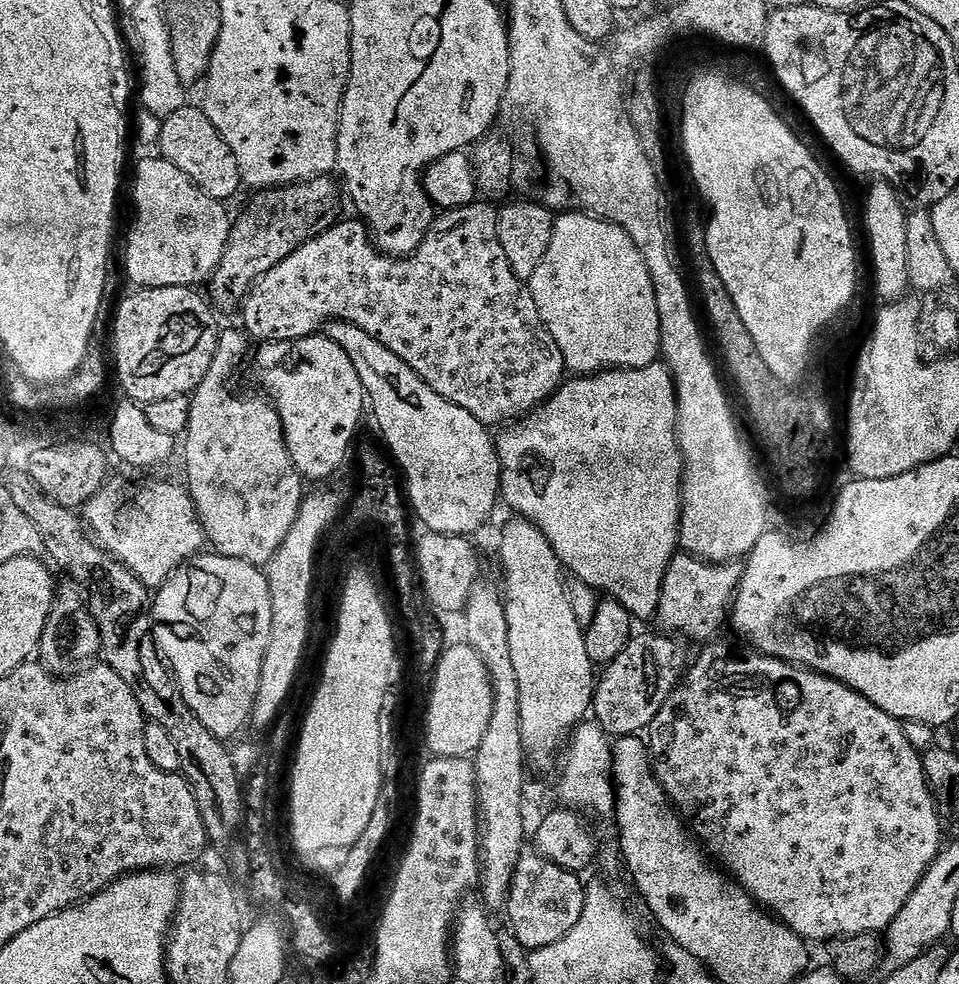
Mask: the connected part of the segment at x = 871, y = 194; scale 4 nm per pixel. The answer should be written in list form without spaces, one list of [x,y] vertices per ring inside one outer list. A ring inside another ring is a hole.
[[[873,183],[864,200],[864,228],[868,231],[868,248],[872,251],[872,280],[881,301],[895,302],[909,291],[906,274],[906,222],[908,212],[901,193],[890,184]]]

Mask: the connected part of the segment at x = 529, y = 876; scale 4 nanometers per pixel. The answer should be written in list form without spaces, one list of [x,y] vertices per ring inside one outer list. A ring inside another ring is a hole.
[[[526,848],[520,853],[511,882],[511,894],[505,904],[512,922],[513,935],[525,951],[544,949],[560,941],[578,924],[585,909],[587,887],[577,873],[558,867],[546,860],[535,849]]]

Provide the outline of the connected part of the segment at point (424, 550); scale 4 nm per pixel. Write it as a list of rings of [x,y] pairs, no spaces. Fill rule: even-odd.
[[[425,531],[423,535],[421,540],[419,537],[415,541],[414,555],[416,566],[420,570],[420,582],[424,586],[424,594],[428,597],[429,604],[441,613],[463,613],[464,603],[472,595],[472,590],[478,583],[476,575],[480,572],[476,552],[472,549],[472,540],[467,535],[447,536],[430,531]]]

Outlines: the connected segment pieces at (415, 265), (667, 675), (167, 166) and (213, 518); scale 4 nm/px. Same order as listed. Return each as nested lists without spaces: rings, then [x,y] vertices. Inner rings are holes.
[[[483,202],[441,211],[433,219],[432,225],[429,226],[426,236],[422,238],[416,253],[403,258],[385,256],[384,253],[378,251],[372,242],[367,224],[356,218],[353,220],[341,219],[322,234],[315,236],[310,242],[298,246],[298,250],[294,250],[294,254],[290,254],[290,258],[278,262],[278,266],[274,266],[274,270],[267,272],[248,291],[248,297],[245,298],[238,312],[238,315],[244,319],[243,331],[253,341],[260,340],[259,342],[277,344],[278,342],[300,340],[304,336],[317,335],[325,324],[333,320],[348,322],[358,326],[358,330],[366,330],[366,334],[370,334],[370,338],[382,342],[382,346],[386,346],[391,352],[398,354],[398,358],[402,358],[402,362],[406,362],[406,366],[410,366],[410,370],[414,374],[418,374],[418,378],[422,378],[422,382],[426,382],[426,386],[430,386],[430,390],[434,390],[434,394],[442,394],[442,398],[446,398],[446,402],[454,402],[454,406],[462,406],[462,410],[474,414],[474,418],[478,418],[478,422],[482,422],[486,426],[493,426],[492,424],[504,426],[509,422],[515,422],[527,416],[532,409],[540,407],[560,387],[565,379],[566,369],[562,354],[558,350],[550,330],[546,330],[546,326],[538,314],[538,306],[534,306],[532,291],[528,289],[525,281],[517,278],[514,270],[510,270],[510,262],[506,262],[502,242],[498,242],[496,214],[495,207],[491,208],[490,205],[483,204]]]
[[[652,632],[645,636],[633,635],[626,650],[622,650],[614,662],[603,665],[601,672],[604,673],[601,676],[599,673],[595,681],[590,712],[609,737],[639,737],[647,733],[654,718],[658,718],[658,710],[662,710],[667,700],[673,699],[676,679],[680,676],[680,648],[671,635],[659,635]]]
[[[155,158],[156,160],[144,160],[136,168],[136,221],[132,224],[132,233],[128,236],[128,249],[124,252],[124,264],[128,267],[128,276],[140,288],[192,288],[193,286],[207,285],[212,279],[214,270],[224,253],[224,247],[228,241],[228,232],[232,229],[232,220],[221,201],[210,198],[199,188],[194,181],[186,178],[178,166],[174,166],[169,160]]]
[[[221,331],[214,362],[210,362],[206,378],[202,378],[196,391],[191,393],[190,422],[182,437],[182,452],[184,448],[184,460],[188,463],[186,487],[192,495],[200,525],[204,527],[207,543],[213,544],[219,555],[266,566],[298,518],[300,504],[306,495],[306,484],[290,458],[284,427],[271,400],[263,395],[239,396],[228,385],[236,367],[248,356],[248,344],[249,337],[243,331]]]

